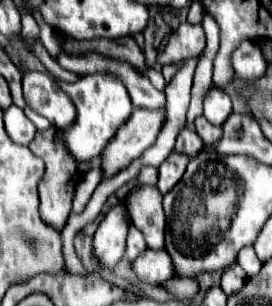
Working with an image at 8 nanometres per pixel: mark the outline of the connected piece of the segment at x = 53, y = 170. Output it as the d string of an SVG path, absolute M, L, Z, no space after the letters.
M48 128L44 132L38 132L28 148L36 156L40 156L44 160L44 164L46 164L46 174L44 174L40 186L38 186L38 192L40 192L40 218L46 220L46 224L50 224L52 228L56 228L56 232L62 232L62 228L66 226L68 216L72 212L74 188L80 182L80 178L84 176L84 172L90 170L90 164L76 164L68 156L68 152L64 152L62 132L58 128Z

